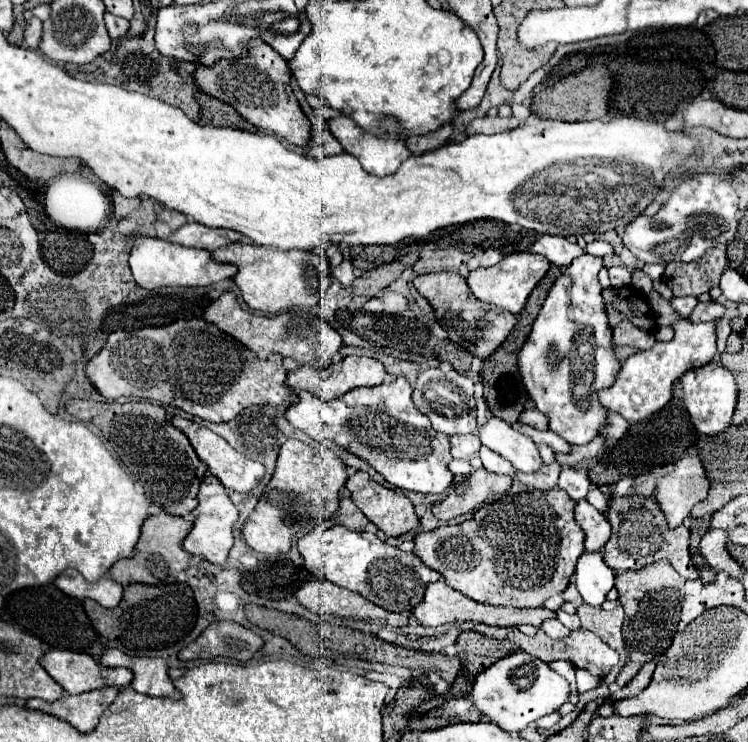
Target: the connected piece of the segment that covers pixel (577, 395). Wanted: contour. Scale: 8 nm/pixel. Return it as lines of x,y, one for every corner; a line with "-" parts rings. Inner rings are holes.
582,254
556,278
518,354
522,380
534,406
550,418
550,430
568,444
588,444
604,428
606,410
598,402
598,392
614,382
620,368
598,284
602,266
602,258

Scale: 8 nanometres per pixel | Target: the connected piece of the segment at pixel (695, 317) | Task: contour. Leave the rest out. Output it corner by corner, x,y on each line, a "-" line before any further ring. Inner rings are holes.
714,300
706,302
706,304
698,304
694,308
694,312
688,316
690,322
710,322
710,320
720,320
724,316
726,308

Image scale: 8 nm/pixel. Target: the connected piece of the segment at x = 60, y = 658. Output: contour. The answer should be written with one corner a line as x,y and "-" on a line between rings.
50,650
40,658
42,668
68,692
82,694
102,686
130,686
132,672
126,668
104,668
90,654
72,650

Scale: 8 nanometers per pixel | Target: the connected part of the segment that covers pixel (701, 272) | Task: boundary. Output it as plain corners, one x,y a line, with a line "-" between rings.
720,244
718,248
710,248
706,256
690,262
678,264
670,262
662,276
662,282
670,286
674,296
700,296
708,292
712,286
718,286
720,274
726,268
726,248

